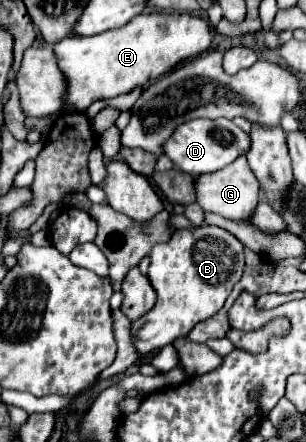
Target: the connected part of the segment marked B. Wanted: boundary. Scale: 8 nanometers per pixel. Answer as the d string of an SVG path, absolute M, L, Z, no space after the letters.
M200 225L194 231L178 229L170 241L154 245L150 253L148 279L158 295L156 305L132 323L132 337L138 353L174 343L192 331L206 317L216 315L234 283L242 277L244 253L242 243L228 231L212 225Z

